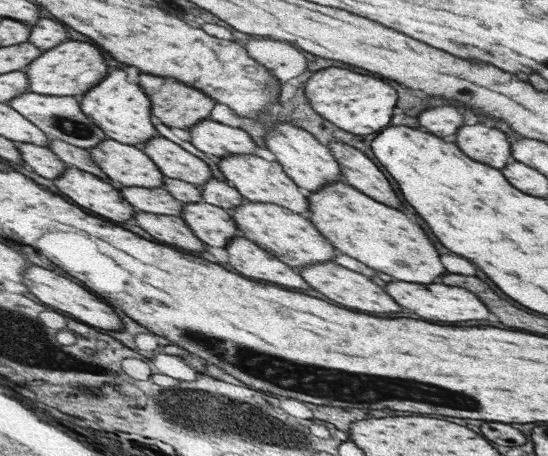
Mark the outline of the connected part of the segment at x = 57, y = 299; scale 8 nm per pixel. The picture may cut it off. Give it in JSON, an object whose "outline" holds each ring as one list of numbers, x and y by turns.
{"outline":[[30,265,25,269,23,273,22,283,27,287,34,298,37,298,41,303,46,303,47,307,54,307,54,309,60,309,64,311,66,315,72,315,72,318,82,321,82,323,88,323,92,327,100,327,100,329,112,329,112,331,118,331,122,329,122,321,120,317,112,311,110,305,102,303,100,299,96,299,96,295,92,295,90,291,86,291,84,287,72,283,70,279,64,279,60,275,56,275,54,271,48,271,48,269,42,269,38,265]]}

